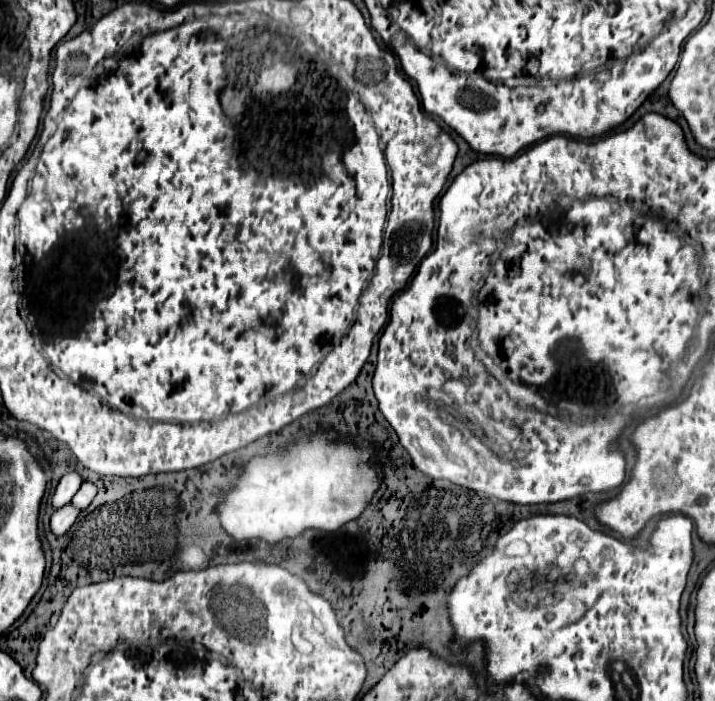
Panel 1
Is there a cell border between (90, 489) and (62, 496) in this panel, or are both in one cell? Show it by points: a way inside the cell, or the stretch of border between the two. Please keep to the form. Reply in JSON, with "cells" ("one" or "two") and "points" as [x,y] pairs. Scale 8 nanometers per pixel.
{"cells":"two","points":[[71,503],[72,498],[74,498],[76,492],[78,492],[78,490],[80,489],[82,482],[85,482],[85,478]]}

